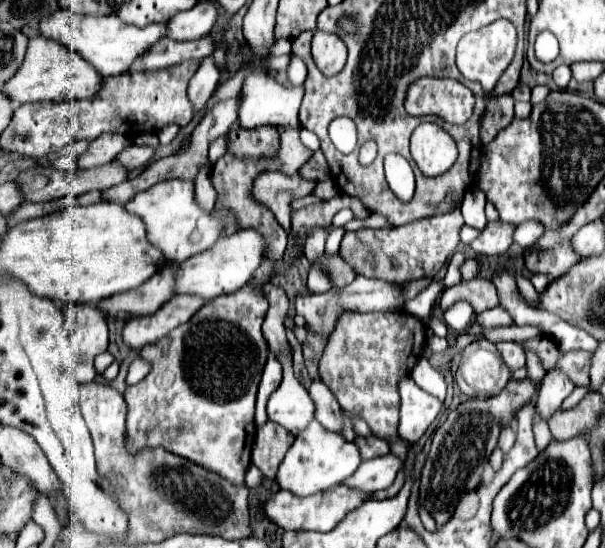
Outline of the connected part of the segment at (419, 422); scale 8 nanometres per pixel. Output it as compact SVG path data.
M410 377L400 381L400 399L400 437L416 443L440 413L442 403L422 391Z

